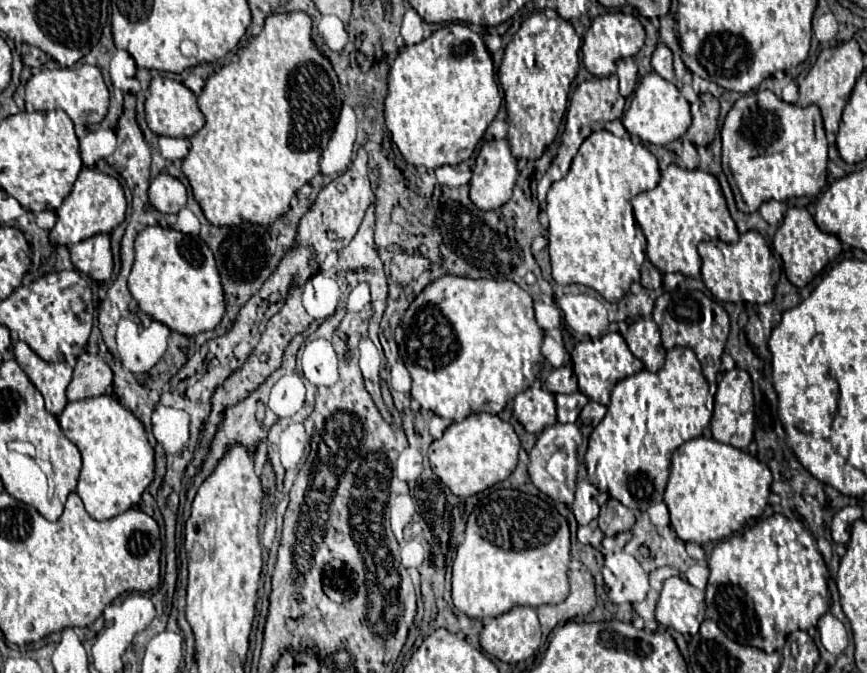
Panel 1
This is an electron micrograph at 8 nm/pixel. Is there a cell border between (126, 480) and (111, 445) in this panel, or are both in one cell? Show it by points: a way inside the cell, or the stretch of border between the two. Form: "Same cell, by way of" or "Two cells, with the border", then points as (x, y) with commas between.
Same cell, by way of (122, 478)

